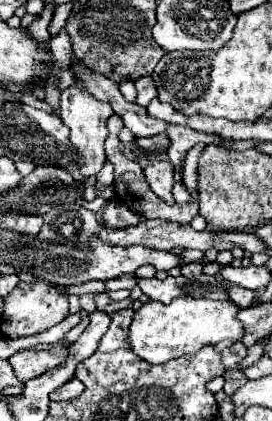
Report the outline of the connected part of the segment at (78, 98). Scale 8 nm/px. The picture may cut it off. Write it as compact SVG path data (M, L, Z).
M75 77L75 83L69 89L61 91L61 121L71 129L71 143L79 151L77 163L81 165L81 175L85 177L95 177L103 163L105 163L105 151L103 151L103 141L107 137L107 119L113 115L113 107L97 97L93 97L87 89L85 83Z

